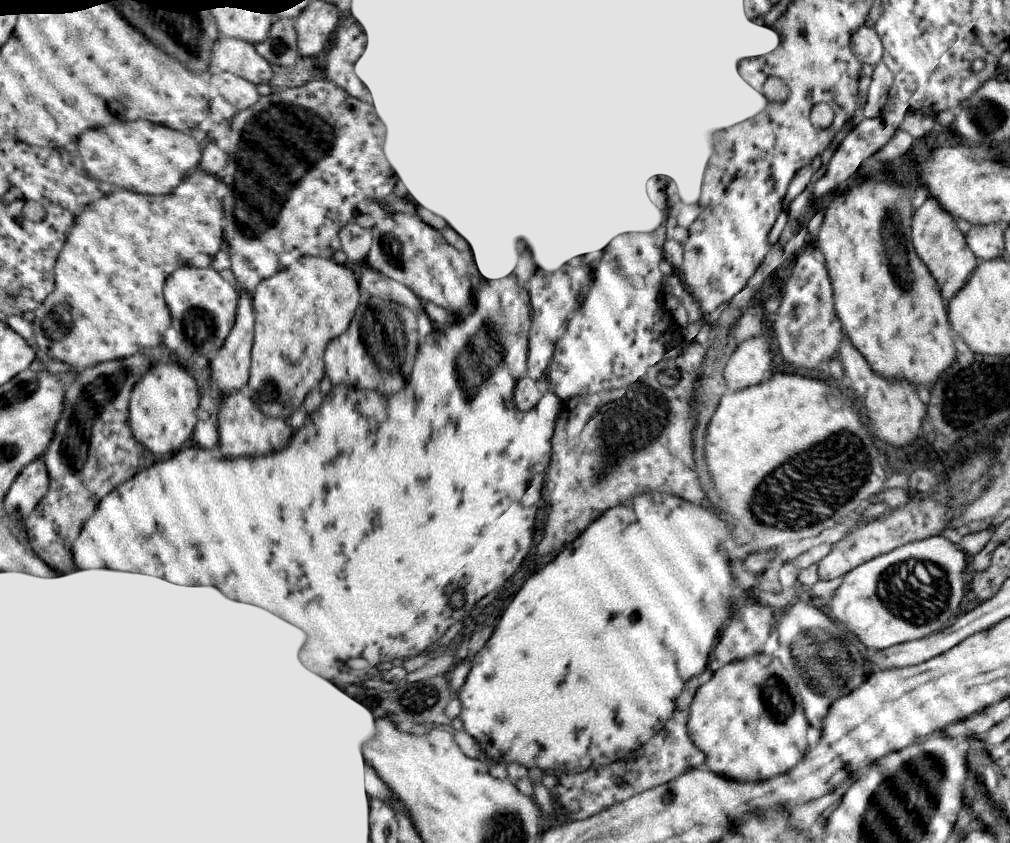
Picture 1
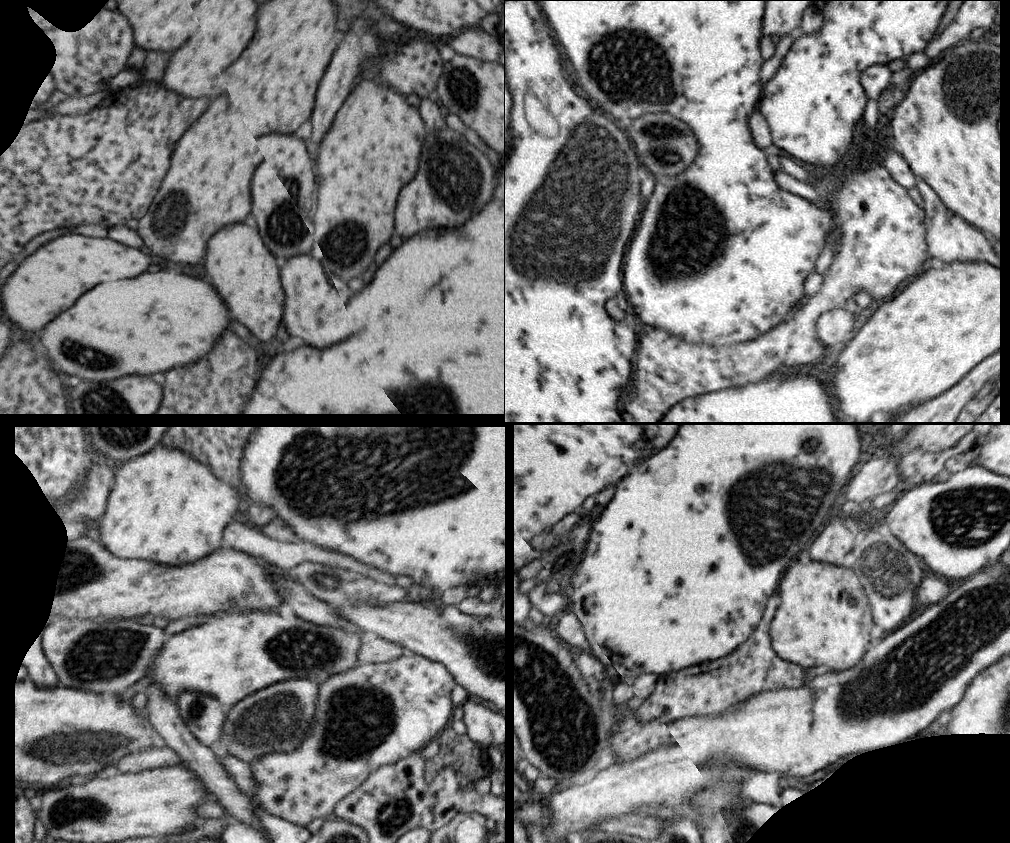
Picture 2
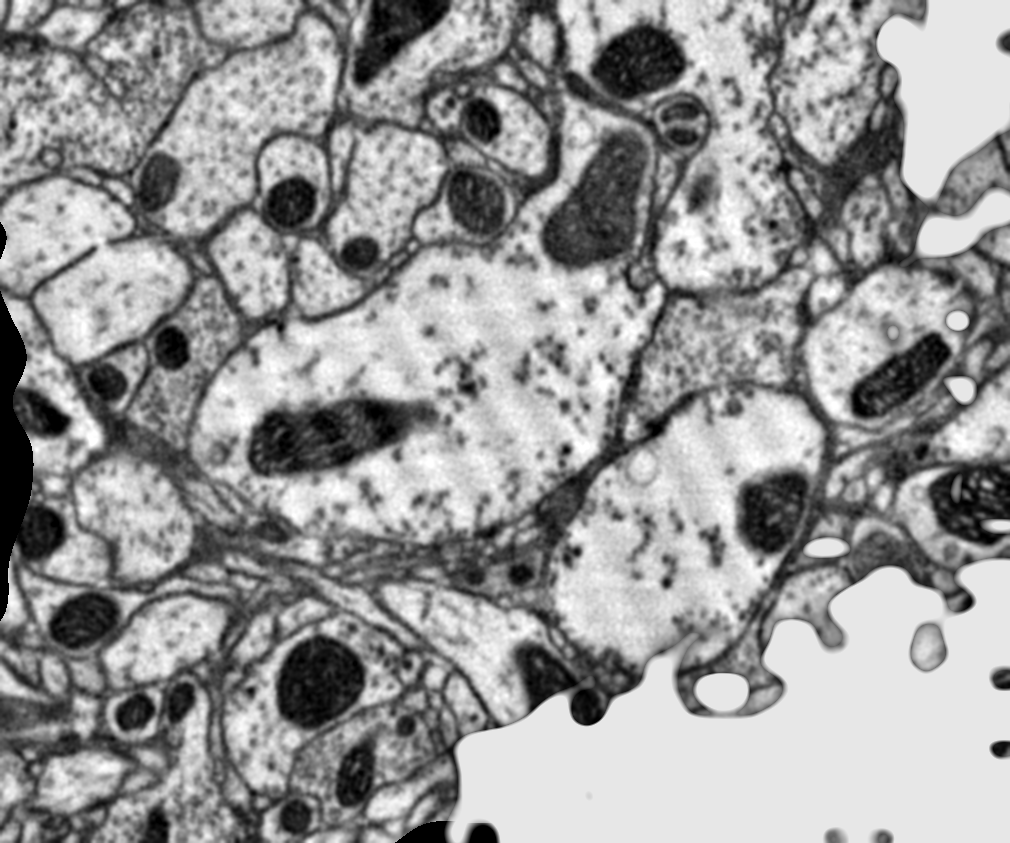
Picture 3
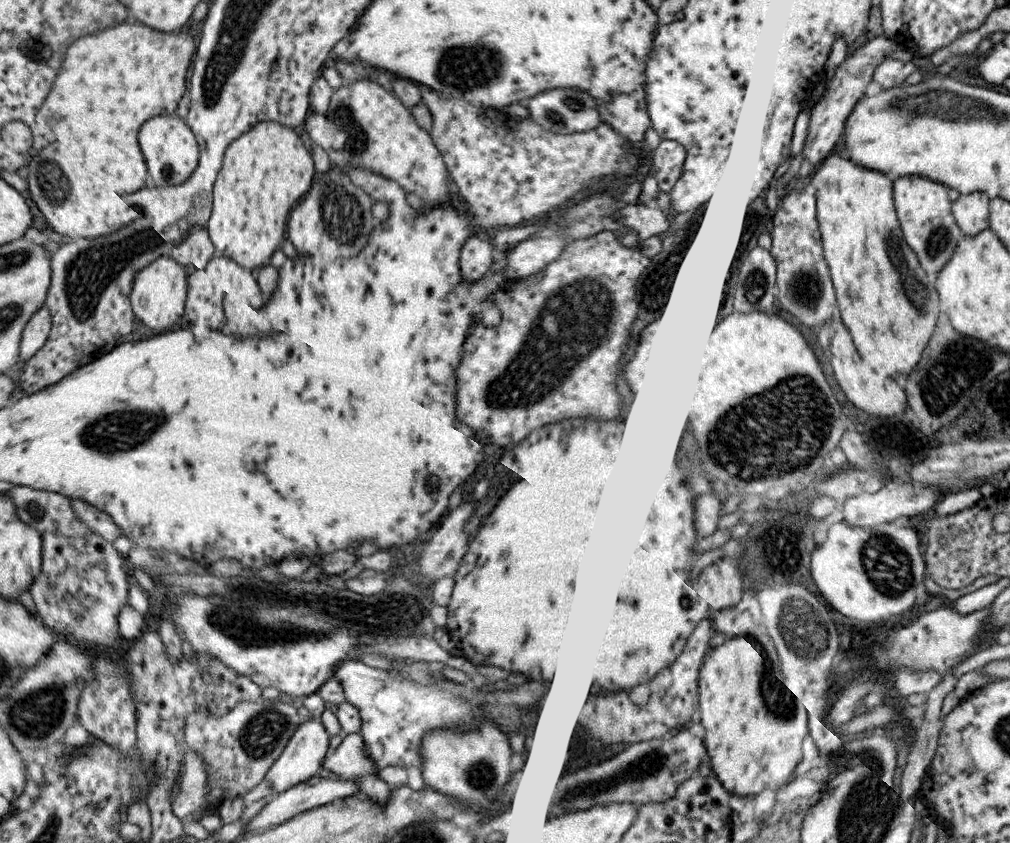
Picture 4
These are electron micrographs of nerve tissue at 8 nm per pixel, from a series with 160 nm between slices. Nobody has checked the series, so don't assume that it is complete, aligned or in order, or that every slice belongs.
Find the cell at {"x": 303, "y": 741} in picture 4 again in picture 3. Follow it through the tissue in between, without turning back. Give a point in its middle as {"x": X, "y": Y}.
{"x": 397, "y": 800}

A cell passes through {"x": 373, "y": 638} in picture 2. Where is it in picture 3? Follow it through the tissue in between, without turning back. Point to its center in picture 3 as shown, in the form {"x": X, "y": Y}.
{"x": 302, "y": 611}

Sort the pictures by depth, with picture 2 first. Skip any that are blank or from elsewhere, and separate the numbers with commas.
2, 3, 1, 4

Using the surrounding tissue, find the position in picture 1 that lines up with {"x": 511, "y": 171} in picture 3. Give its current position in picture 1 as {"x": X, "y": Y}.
{"x": 411, "y": 288}

